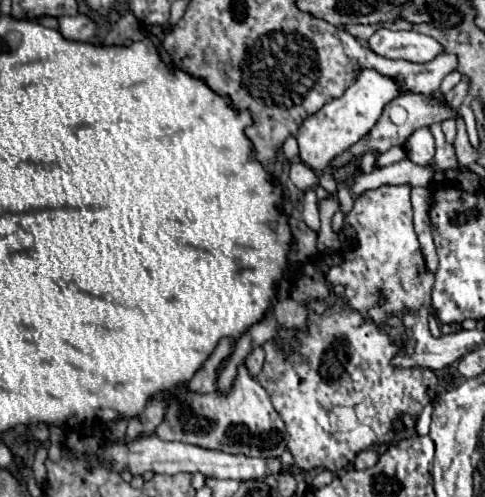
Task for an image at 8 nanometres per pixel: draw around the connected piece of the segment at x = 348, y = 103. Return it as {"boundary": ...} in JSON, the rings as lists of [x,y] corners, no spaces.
{"boundary":[[[363,70],[357,82],[345,90],[341,98],[331,100],[325,104],[317,114],[311,114],[305,118],[305,122],[297,130],[297,144],[299,144],[299,158],[303,164],[315,170],[317,178],[323,176],[329,162],[345,152],[351,144],[355,144],[359,138],[363,138],[379,120],[383,108],[401,92],[401,84],[375,72],[375,70]]]}

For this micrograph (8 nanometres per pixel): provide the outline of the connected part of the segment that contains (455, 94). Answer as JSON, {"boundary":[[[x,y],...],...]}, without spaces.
{"boundary":[[[463,78],[451,92],[447,92],[447,94],[443,94],[443,98],[445,98],[445,104],[449,104],[451,108],[459,108],[459,104],[463,102],[463,98],[467,96],[467,88],[469,88],[469,84],[467,84],[467,80]]]}

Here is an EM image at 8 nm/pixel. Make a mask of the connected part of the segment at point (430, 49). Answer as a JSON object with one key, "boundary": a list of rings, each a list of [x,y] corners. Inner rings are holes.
{"boundary":[[[379,28],[369,40],[367,40],[369,48],[383,56],[383,58],[391,58],[391,60],[409,60],[409,62],[431,62],[435,56],[439,56],[443,52],[443,46],[433,40],[431,36],[413,32],[413,30],[387,30],[387,28]]]}

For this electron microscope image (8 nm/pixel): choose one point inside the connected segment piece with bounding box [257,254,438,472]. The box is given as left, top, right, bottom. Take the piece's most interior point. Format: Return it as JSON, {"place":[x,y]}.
{"place":[333,383]}

